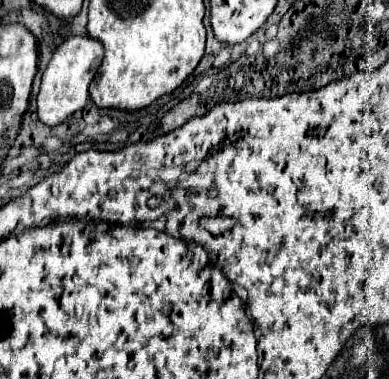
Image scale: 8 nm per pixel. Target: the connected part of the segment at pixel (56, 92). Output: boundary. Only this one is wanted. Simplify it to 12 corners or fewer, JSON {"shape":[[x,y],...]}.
{"shape":[[70,36],[52,54],[38,120],[64,122],[88,102],[104,50]]}

